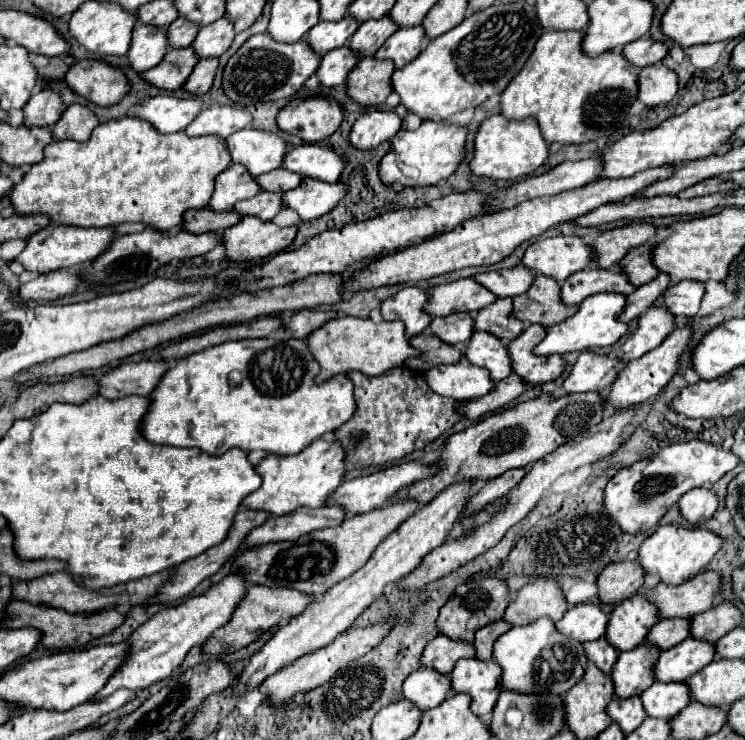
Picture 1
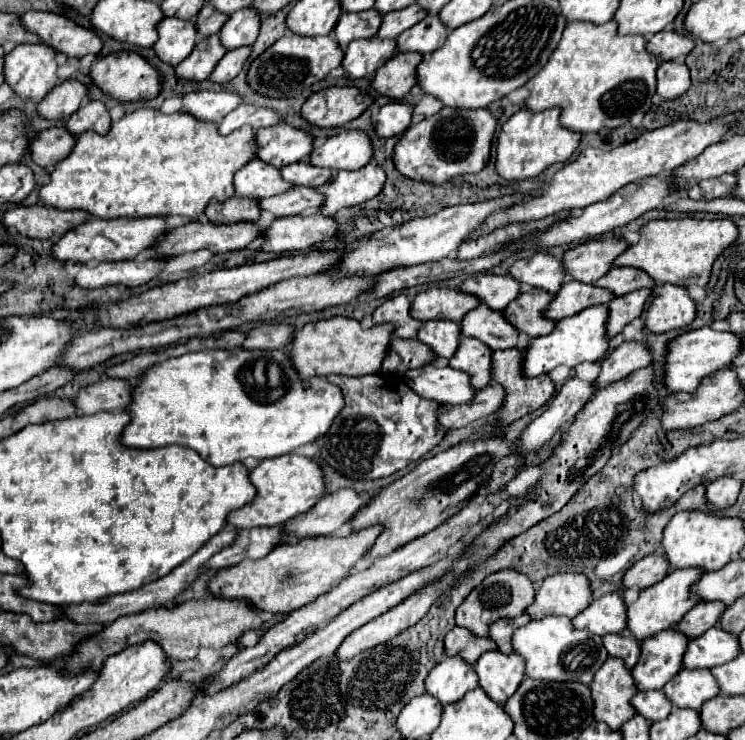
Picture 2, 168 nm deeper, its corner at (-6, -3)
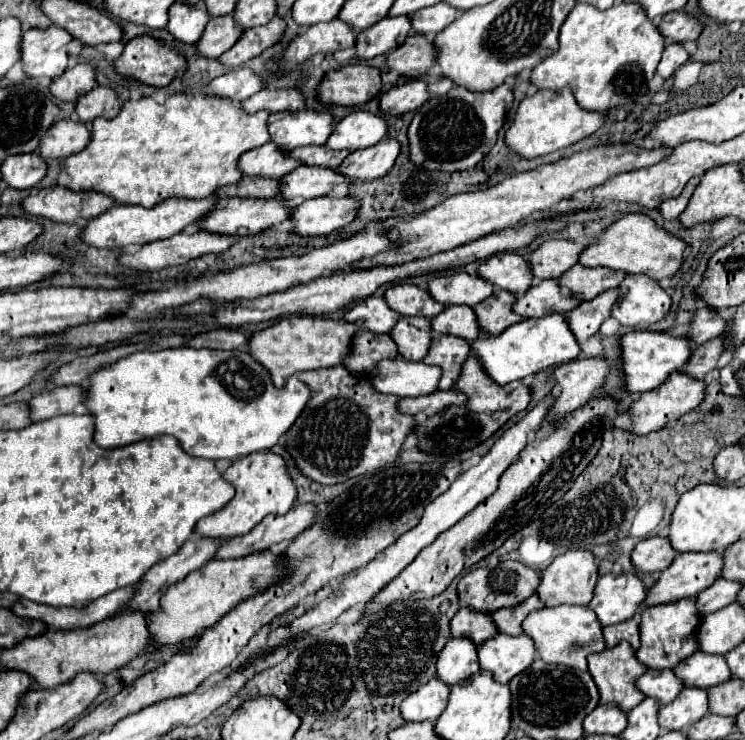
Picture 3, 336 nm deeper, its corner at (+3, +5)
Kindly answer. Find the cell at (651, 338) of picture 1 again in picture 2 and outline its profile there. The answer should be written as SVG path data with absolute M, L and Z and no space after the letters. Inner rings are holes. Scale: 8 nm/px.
M644 338L640 342L624 342L620 344L614 352L610 352L604 360L602 360L602 370L598 374L598 378L594 380L596 390L614 384L626 376L630 376L632 372L636 372L638 368L646 368L650 364L650 352L646 348Z

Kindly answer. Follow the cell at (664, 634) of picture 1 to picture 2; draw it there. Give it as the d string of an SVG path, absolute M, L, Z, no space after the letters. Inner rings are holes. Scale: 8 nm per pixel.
M700 602L682 618L682 622L678 624L678 630L690 640L698 638L708 628L720 622L720 616L724 610L726 610L726 604L722 602Z

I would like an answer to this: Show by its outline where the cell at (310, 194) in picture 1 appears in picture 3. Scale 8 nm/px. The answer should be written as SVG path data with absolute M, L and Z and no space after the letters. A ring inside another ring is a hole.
M383 140L381 144L375 144L371 148L351 152L337 168L337 172L351 182L371 182L383 178L393 168L397 154L399 144L395 140Z

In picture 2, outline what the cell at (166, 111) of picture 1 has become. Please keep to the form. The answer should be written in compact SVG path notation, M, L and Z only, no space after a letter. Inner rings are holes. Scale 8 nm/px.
M200 90L200 92L190 92L184 96L184 112L208 120L208 122L220 122L222 116L232 112L242 104L242 96L236 92L214 92L214 90Z

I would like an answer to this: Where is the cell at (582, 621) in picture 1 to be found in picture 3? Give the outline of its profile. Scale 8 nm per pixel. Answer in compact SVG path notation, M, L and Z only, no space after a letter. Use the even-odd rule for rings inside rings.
M605 574L595 586L593 600L587 604L603 626L625 622L637 614L645 600L645 586L633 574Z

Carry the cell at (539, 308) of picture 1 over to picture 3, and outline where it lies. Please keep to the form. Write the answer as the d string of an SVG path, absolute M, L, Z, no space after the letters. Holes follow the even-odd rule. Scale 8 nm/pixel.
M495 288L487 300L473 306L477 320L481 324L481 330L487 334L499 334L505 328L509 328L511 324L525 320L513 312L515 300L517 298L513 296L513 292L501 292L501 288Z

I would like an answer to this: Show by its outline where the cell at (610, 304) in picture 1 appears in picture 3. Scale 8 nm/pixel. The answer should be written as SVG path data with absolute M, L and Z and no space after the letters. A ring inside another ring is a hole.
M549 314L543 318L529 318L519 324L509 326L497 336L481 336L471 344L473 352L481 360L487 374L497 384L509 384L513 380L523 380L529 374L545 370L549 366L559 366L575 360L581 352L575 334L569 328L565 314Z

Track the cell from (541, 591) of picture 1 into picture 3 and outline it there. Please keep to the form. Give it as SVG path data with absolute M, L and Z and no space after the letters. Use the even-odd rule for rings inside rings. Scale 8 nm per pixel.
M567 550L565 554L557 556L543 572L541 582L537 588L537 596L545 606L559 606L559 604L581 604L585 606L593 598L593 588L597 584L597 562L591 552L587 550Z

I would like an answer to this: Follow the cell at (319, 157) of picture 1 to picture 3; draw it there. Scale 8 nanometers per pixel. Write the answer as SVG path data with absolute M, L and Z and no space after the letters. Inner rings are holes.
M357 110L337 122L325 146L331 150L359 150L377 144L385 138L385 134L387 122L383 118L365 110Z

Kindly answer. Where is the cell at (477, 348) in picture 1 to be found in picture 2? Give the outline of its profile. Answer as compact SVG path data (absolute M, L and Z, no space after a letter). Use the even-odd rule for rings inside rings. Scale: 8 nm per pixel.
M462 338L456 354L450 358L450 366L470 376L470 386L480 390L492 382L492 350L480 340Z

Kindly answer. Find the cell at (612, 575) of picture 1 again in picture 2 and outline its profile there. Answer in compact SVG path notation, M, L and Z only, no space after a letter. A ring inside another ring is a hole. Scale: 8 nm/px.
M650 554L638 560L632 568L628 568L624 576L626 588L638 588L644 590L656 582L660 582L670 572L670 564L666 564L666 556L662 554Z

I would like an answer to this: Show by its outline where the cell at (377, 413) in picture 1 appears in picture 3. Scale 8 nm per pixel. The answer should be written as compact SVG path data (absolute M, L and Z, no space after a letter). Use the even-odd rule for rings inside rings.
M345 366L305 370L297 376L309 384L313 396L293 430L287 432L287 450L307 478L337 484L375 472L399 458L405 438L417 426L413 416L399 412L399 396L377 392L367 376L357 376Z

